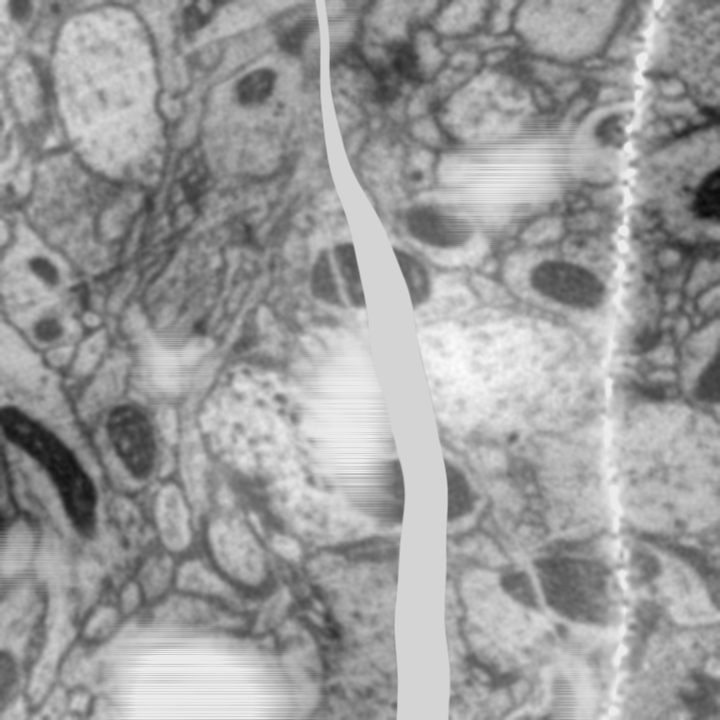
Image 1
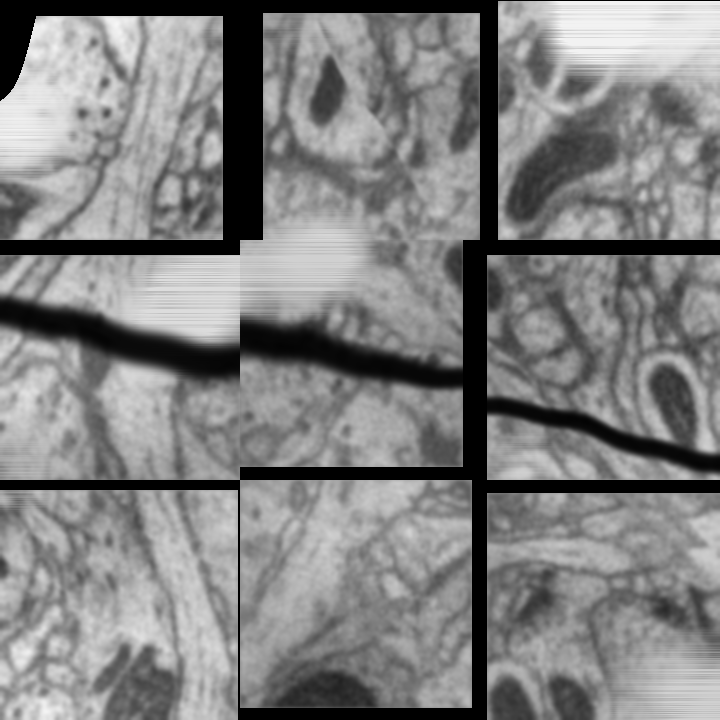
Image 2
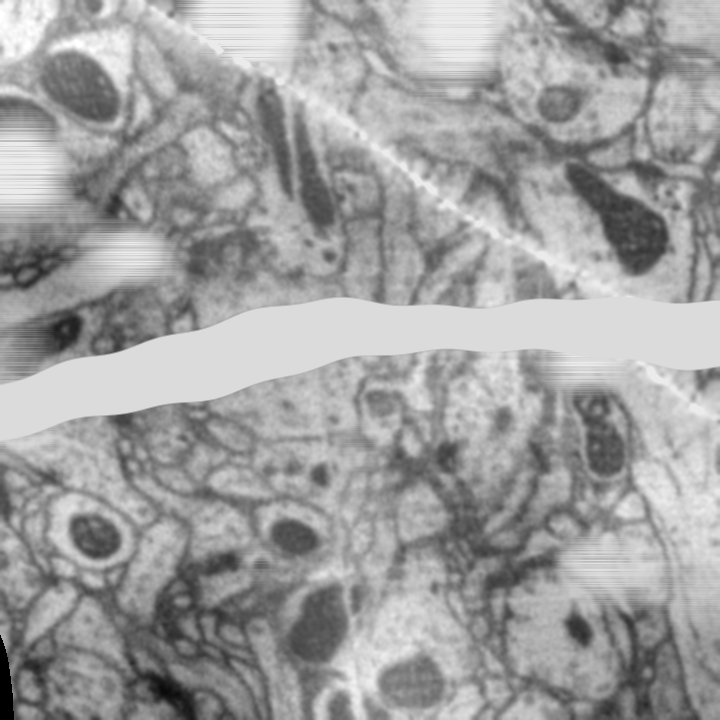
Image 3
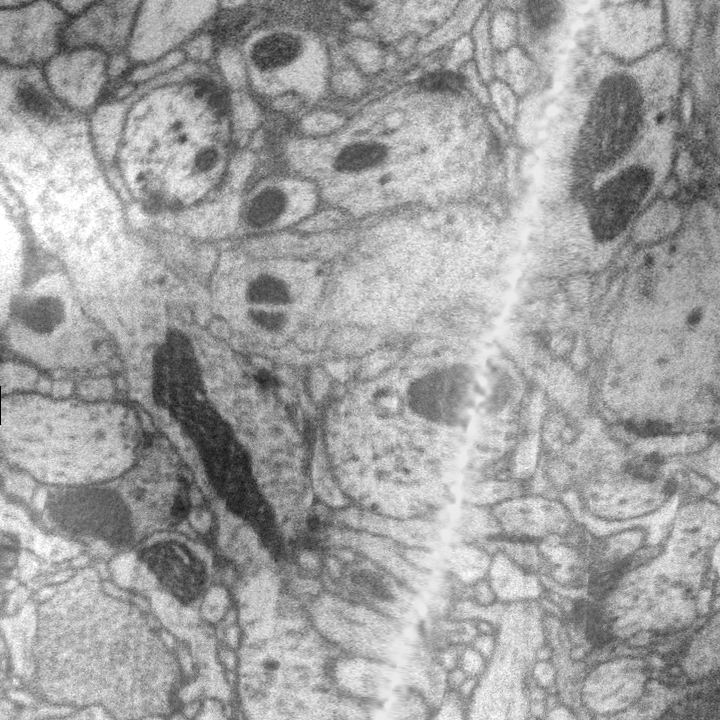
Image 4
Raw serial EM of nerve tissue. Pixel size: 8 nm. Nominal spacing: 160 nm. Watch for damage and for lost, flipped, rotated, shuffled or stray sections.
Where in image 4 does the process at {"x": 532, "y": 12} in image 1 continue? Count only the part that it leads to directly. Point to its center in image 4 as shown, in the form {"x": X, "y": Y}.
{"x": 106, "y": 23}

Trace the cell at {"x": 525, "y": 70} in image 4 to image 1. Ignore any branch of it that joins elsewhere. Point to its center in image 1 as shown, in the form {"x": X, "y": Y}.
{"x": 719, "y": 296}

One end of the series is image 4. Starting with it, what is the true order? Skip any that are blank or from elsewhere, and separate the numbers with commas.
4, 1, 3, 2

